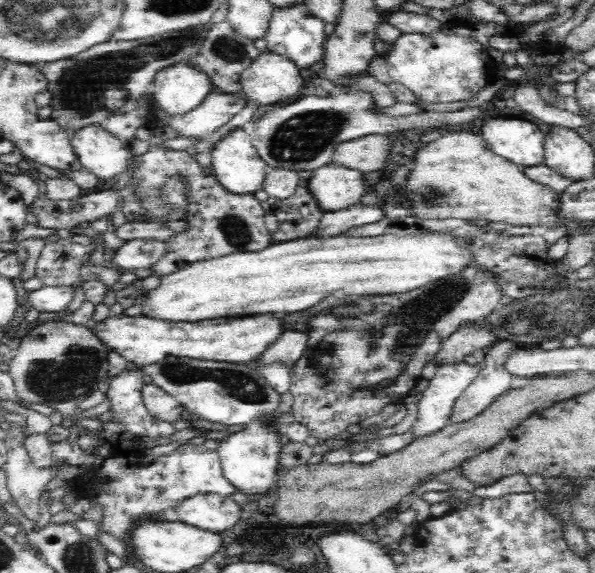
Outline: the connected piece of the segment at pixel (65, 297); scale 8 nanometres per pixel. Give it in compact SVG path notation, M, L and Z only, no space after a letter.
M44 286L28 293L32 308L39 312L59 312L65 310L75 296L75 288L71 286Z

